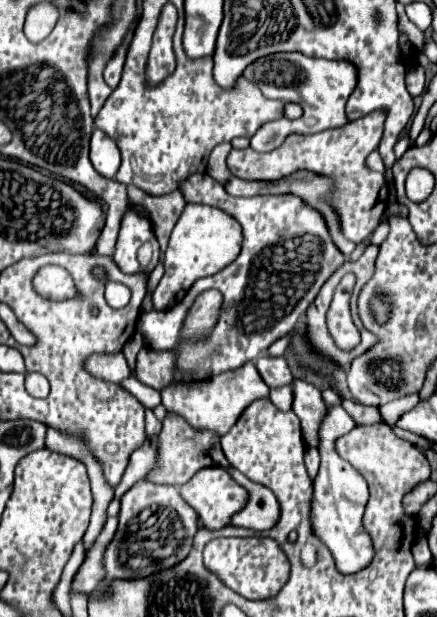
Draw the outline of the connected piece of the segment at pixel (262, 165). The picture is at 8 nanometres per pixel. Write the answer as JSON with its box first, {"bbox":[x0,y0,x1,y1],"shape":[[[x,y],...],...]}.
{"bbox":[228,110,388,242],"shape":[[[375,110],[364,118],[358,118],[342,128],[324,130],[318,134],[302,136],[290,134],[286,142],[272,152],[254,152],[252,148],[234,150],[228,156],[228,168],[246,180],[276,180],[296,170],[312,170],[332,176],[336,180],[336,192],[332,194],[332,206],[340,214],[344,236],[352,242],[362,242],[380,222],[386,206],[380,206],[388,198],[388,184],[384,174],[372,172],[364,166],[366,156],[378,148],[382,138],[382,124],[386,119],[384,110]]]}

